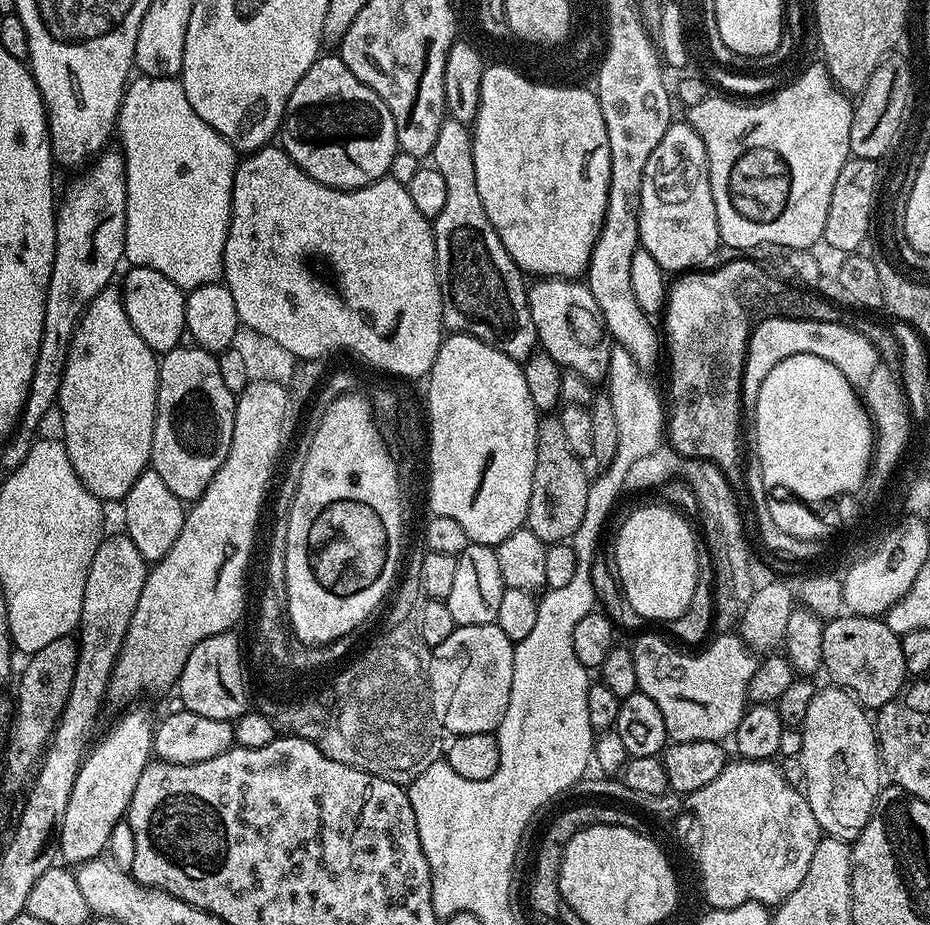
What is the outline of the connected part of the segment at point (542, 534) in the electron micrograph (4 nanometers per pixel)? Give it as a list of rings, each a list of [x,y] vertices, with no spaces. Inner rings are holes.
[[[541,415],[536,426],[534,482],[530,490],[526,526],[534,534],[538,534],[544,544],[560,546],[563,545],[560,544],[563,540],[564,543],[571,541],[572,535],[581,525],[590,483],[584,464],[582,457],[570,450],[559,415]]]

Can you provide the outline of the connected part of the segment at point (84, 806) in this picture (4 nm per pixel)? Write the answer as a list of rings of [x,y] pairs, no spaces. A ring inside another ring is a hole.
[[[132,706],[124,712],[112,724],[112,729],[89,747],[82,766],[78,770],[78,778],[74,778],[74,790],[70,790],[70,803],[66,805],[66,818],[62,818],[60,835],[58,837],[58,852],[69,860],[69,865],[84,864],[87,860],[95,860],[100,852],[112,840],[116,827],[128,815],[128,807],[134,798],[134,790],[138,787],[138,778],[142,778],[142,770],[153,759],[152,733],[154,731],[154,719],[144,708]]]

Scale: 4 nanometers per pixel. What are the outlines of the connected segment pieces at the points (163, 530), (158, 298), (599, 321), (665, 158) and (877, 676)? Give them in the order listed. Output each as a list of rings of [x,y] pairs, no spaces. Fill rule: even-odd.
[[[144,471],[125,494],[122,507],[123,531],[132,539],[134,546],[138,546],[138,554],[142,554],[144,560],[155,562],[170,554],[170,546],[174,546],[174,542],[178,542],[178,534],[182,534],[186,504],[178,499],[174,490],[170,490],[170,486],[166,486],[166,482],[162,482],[162,477],[157,472]]]
[[[135,266],[127,269],[129,272],[124,276],[122,283],[122,295],[126,308],[126,318],[130,318],[130,326],[142,334],[142,342],[150,346],[153,352],[163,354],[181,343],[185,339],[186,318],[185,289],[174,286],[166,274],[158,274],[158,270],[138,268]]]
[[[536,278],[528,284],[528,305],[530,306],[530,318],[534,318],[534,330],[536,331],[536,339],[539,347],[546,353],[550,354],[550,358],[554,358],[554,362],[560,364],[561,369],[577,372],[582,378],[589,382],[603,381],[607,374],[607,364],[610,362],[610,337],[608,329],[604,326],[604,319],[602,318],[602,310],[598,310],[598,302],[594,302],[594,294],[590,294],[587,283],[581,282],[576,278]]]
[[[673,122],[666,134],[662,134],[662,142],[658,142],[654,154],[650,154],[650,162],[646,162],[646,170],[642,174],[640,242],[654,257],[654,262],[658,262],[658,266],[662,266],[668,274],[684,274],[707,265],[710,254],[714,254],[714,250],[721,247],[714,194],[710,194],[706,146],[700,135],[686,122]]]
[[[841,614],[824,625],[822,634],[823,671],[835,687],[851,693],[867,710],[879,710],[902,691],[908,671],[902,658],[900,637],[883,620],[874,616]]]

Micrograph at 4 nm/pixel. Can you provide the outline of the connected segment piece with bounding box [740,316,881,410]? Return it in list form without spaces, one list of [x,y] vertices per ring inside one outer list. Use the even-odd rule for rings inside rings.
[[[764,316],[748,333],[748,353],[744,359],[744,373],[740,383],[740,403],[745,409],[755,409],[758,390],[766,382],[766,374],[786,358],[794,354],[814,354],[826,358],[830,366],[838,366],[853,386],[870,382],[870,374],[880,365],[878,350],[851,324],[822,322],[821,320],[795,320],[785,316]]]

